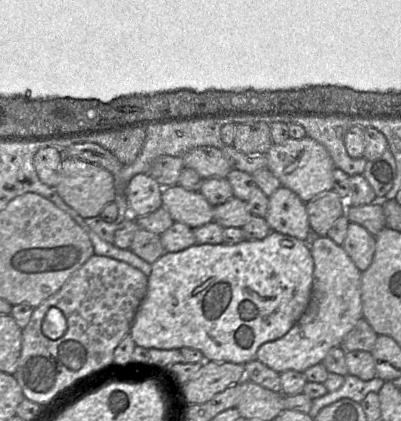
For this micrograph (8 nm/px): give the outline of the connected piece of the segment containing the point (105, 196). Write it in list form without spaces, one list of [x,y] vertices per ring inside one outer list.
[[[63,158],[60,164],[60,181],[55,187],[63,201],[84,219],[99,216],[104,207],[116,196],[115,176],[107,169],[90,162]]]

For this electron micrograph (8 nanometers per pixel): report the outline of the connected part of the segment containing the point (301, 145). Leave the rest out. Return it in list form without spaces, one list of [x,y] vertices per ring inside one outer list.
[[[308,136],[288,138],[281,144],[273,144],[267,153],[267,161],[268,169],[281,185],[292,190],[305,203],[323,192],[333,190],[334,162],[322,144]]]

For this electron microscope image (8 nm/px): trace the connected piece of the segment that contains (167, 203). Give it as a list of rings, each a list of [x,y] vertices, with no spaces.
[[[176,184],[163,187],[162,207],[175,222],[192,229],[213,221],[213,206],[199,191],[189,191]]]

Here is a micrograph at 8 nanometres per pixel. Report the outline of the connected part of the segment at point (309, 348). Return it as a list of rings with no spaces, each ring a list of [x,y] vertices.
[[[327,236],[311,238],[307,241],[314,262],[312,291],[308,306],[296,324],[281,338],[262,344],[255,359],[281,374],[288,370],[304,372],[310,366],[321,363],[328,351],[340,346],[344,337],[363,318],[361,271],[356,267],[341,245]]]

